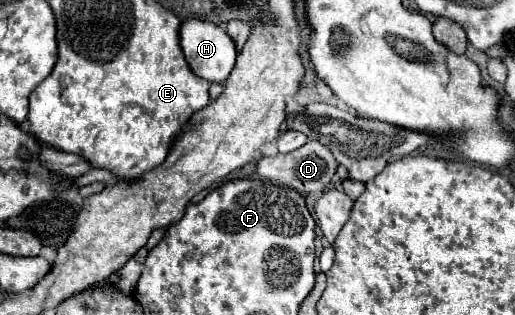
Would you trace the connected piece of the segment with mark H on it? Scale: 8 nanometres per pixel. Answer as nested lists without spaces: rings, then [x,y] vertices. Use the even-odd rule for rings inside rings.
[[[202,19],[182,21],[180,45],[182,45],[182,51],[184,51],[186,61],[192,67],[192,71],[198,77],[206,79],[208,83],[224,83],[228,79],[230,71],[234,69],[234,61],[236,61],[236,53],[238,53],[236,45],[234,45],[232,37],[212,21],[202,21]]]

